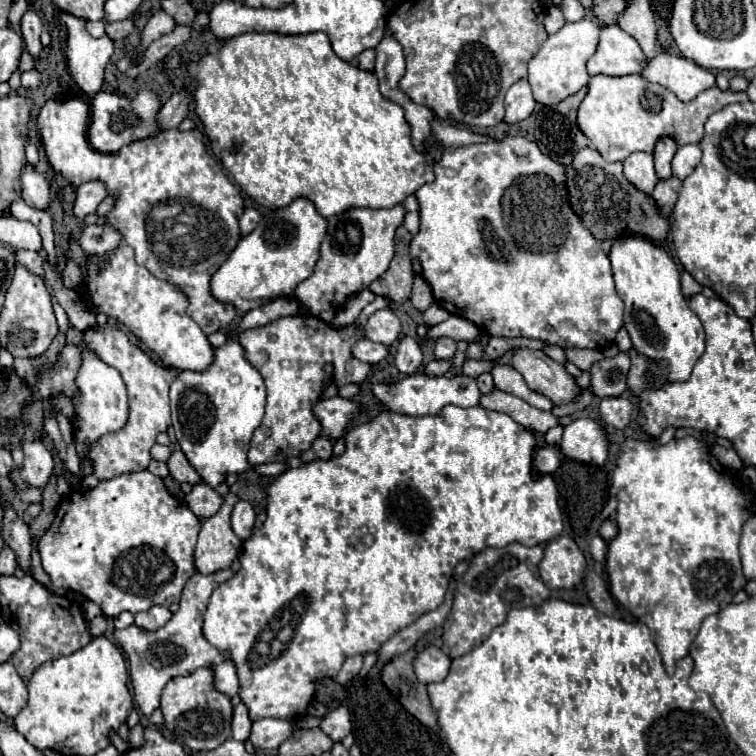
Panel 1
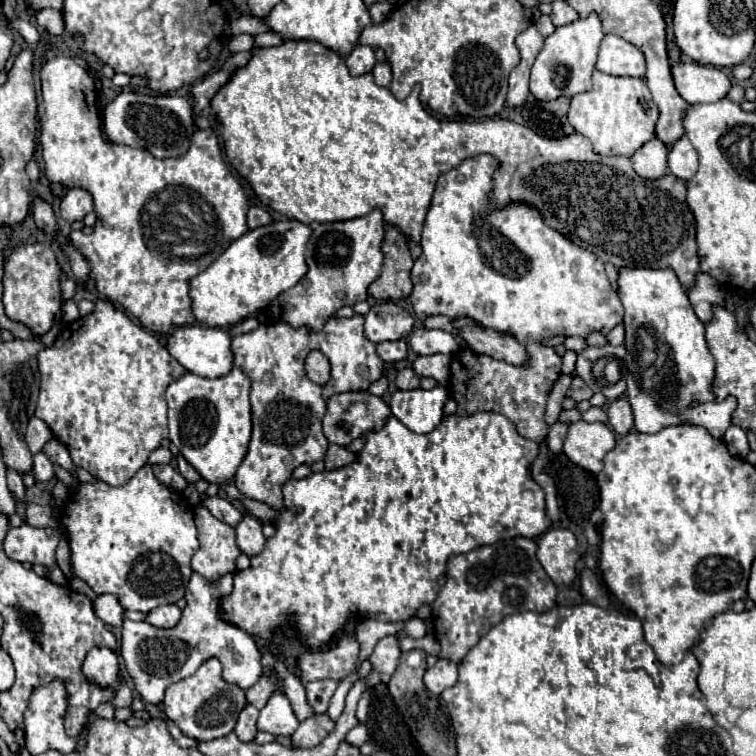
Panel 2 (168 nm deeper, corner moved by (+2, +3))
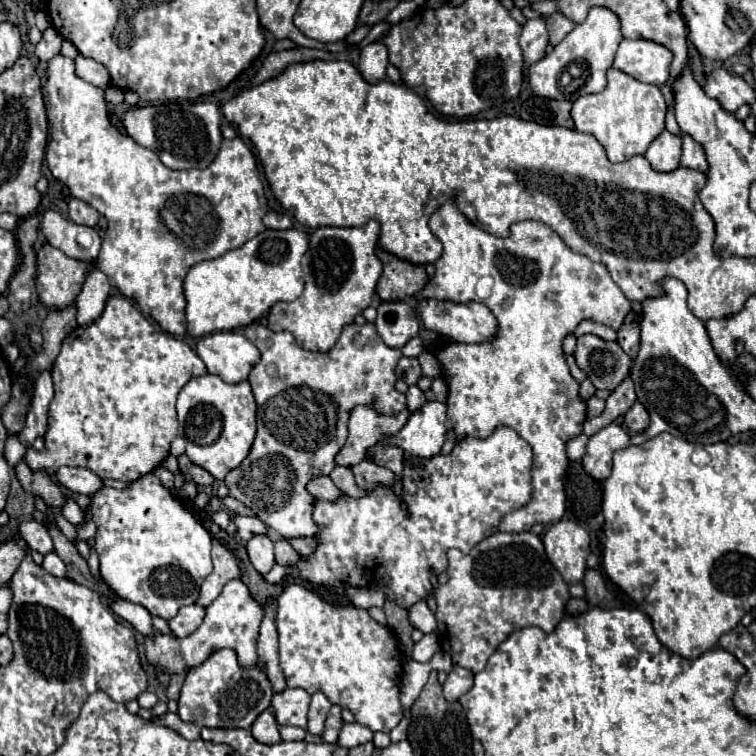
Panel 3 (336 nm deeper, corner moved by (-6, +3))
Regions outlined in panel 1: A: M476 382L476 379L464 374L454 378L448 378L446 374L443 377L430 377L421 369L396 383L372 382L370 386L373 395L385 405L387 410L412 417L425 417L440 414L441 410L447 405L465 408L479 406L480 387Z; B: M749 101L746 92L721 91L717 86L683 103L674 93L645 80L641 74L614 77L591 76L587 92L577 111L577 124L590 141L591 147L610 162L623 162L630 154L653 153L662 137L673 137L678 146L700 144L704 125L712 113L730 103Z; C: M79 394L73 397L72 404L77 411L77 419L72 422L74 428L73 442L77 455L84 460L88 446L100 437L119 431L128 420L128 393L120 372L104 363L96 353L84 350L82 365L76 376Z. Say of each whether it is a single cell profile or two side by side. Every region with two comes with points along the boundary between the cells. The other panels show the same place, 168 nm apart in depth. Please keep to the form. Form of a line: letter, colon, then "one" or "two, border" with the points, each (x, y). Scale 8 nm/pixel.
A: one
B: one
C: one

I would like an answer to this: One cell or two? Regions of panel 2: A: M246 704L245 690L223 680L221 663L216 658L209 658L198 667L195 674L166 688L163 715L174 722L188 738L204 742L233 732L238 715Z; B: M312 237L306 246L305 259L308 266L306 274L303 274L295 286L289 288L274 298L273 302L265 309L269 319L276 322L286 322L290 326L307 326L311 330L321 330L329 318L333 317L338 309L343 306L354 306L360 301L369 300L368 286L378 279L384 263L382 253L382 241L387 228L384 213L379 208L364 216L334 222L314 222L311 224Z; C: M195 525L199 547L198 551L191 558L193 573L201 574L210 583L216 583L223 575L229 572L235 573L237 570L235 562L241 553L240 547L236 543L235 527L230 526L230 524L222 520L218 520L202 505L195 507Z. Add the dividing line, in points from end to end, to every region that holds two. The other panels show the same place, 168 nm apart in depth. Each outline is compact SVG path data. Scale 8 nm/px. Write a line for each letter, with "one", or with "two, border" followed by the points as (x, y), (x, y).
A: one
B: one
C: one

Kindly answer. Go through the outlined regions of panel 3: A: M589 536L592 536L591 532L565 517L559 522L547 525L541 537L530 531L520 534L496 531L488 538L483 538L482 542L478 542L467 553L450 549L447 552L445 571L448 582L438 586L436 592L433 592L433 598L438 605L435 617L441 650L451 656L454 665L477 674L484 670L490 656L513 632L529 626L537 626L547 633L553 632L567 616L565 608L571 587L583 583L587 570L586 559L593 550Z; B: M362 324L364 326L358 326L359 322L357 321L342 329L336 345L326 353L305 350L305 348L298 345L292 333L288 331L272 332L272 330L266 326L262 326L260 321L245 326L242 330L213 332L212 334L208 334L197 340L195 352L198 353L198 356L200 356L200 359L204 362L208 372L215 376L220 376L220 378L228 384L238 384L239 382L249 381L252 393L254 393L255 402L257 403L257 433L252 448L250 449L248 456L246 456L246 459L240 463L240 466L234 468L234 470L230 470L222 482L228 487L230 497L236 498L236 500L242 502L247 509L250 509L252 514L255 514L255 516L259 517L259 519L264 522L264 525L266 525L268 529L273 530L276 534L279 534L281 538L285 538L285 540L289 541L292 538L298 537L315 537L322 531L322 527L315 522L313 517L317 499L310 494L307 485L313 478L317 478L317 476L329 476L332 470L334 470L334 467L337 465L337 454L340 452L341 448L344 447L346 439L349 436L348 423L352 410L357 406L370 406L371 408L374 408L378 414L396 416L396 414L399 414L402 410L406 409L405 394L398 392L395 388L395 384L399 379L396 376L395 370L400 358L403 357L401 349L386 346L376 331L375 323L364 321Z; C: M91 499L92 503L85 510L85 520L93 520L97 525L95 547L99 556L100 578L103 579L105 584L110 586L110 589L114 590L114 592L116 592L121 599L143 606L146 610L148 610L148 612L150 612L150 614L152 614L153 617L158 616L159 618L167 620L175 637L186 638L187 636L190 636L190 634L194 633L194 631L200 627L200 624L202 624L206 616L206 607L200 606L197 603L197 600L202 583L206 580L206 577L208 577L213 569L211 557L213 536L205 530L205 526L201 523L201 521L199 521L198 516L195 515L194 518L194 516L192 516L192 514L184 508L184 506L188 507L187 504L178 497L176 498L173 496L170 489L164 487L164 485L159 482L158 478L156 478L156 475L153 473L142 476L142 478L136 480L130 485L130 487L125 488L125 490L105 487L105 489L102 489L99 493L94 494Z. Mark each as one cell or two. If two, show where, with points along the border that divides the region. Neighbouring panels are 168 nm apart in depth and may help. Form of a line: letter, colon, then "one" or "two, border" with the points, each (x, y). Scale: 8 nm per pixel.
A: two, border (541, 537), (544, 551), (550, 563), (570, 587)
B: two, border (242, 330), (260, 353), (259, 362), (250, 371), (249, 380)
C: two, border (196, 603), (184, 605), (167, 620)

